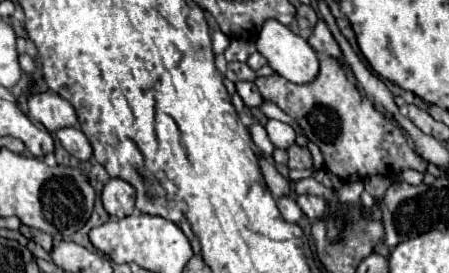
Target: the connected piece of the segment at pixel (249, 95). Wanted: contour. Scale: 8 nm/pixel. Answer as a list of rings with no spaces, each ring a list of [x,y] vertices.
[[[239,81],[239,83],[235,83],[235,87],[237,87],[237,93],[241,95],[241,99],[243,99],[243,103],[245,103],[247,107],[261,107],[263,97],[261,97],[261,93],[257,91],[255,83]]]

